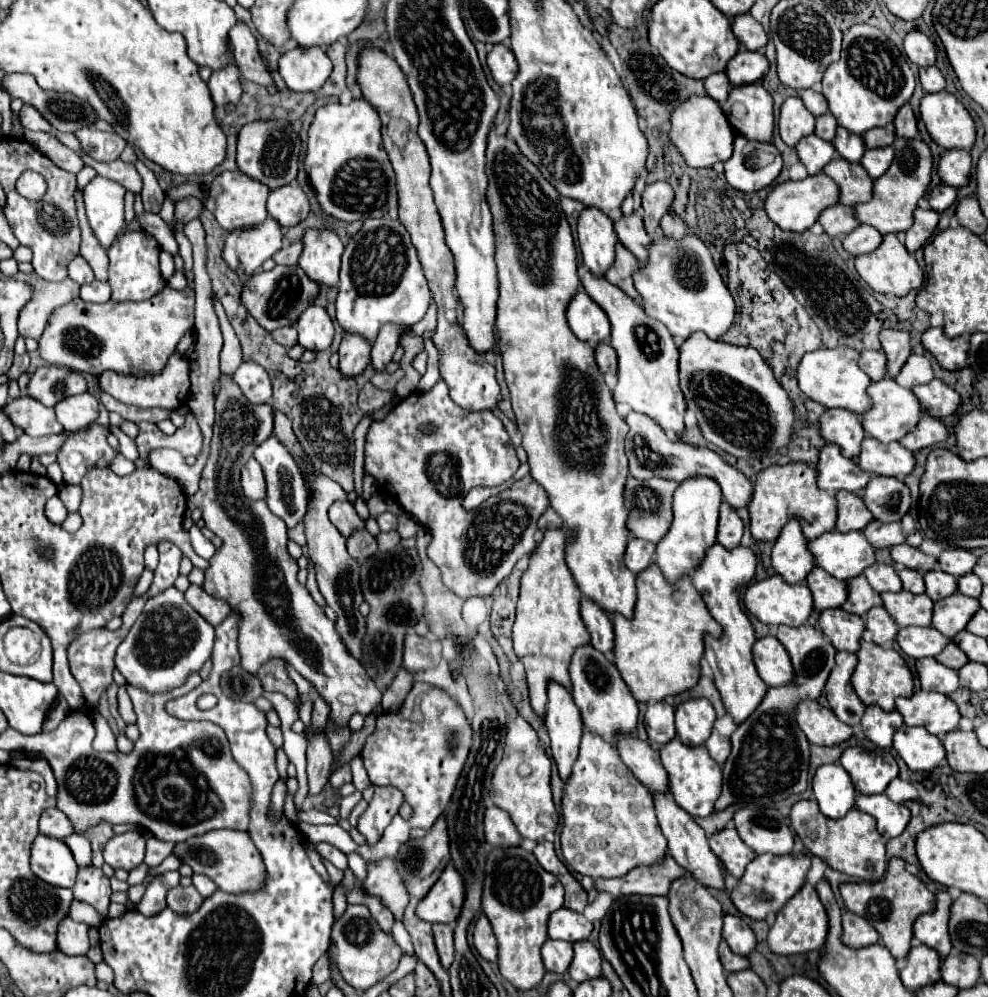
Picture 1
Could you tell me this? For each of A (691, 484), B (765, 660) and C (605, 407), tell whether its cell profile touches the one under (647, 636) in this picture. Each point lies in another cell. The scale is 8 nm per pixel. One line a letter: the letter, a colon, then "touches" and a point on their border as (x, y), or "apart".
A: touches (667, 578)
B: apart
C: touches (634, 605)

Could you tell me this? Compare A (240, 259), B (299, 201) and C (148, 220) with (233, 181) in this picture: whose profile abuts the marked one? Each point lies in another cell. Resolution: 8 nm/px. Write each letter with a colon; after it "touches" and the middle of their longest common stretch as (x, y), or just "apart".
A: touches (249, 227)
B: touches (265, 204)
C: apart

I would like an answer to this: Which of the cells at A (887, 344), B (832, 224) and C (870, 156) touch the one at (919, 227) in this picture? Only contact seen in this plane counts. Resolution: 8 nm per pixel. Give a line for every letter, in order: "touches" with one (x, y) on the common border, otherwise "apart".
A: apart
B: apart
C: apart

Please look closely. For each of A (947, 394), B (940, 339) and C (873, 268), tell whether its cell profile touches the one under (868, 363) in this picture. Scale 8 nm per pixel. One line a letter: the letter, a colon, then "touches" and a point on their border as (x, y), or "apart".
A: apart
B: apart
C: apart

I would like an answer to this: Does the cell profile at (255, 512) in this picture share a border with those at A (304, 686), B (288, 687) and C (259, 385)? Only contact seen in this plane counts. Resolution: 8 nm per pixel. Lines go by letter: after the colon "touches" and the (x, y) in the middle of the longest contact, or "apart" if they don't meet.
A: touches (301, 675)
B: touches (270, 659)
C: touches (244, 394)

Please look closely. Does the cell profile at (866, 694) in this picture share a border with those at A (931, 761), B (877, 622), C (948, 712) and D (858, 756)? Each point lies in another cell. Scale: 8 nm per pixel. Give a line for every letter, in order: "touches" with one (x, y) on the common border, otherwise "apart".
A: apart
B: touches (879, 644)
C: touches (901, 696)
D: apart

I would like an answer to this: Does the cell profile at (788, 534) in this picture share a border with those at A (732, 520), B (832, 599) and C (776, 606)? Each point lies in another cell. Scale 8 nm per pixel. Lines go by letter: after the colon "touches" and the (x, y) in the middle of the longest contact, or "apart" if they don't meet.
A: apart
B: touches (808, 573)
C: touches (786, 580)

